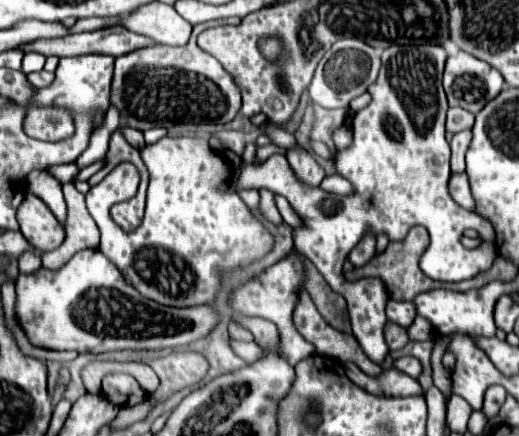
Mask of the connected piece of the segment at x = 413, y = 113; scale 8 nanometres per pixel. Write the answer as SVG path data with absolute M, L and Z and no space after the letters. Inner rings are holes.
M392 45L384 49L382 53L382 67L378 73L376 83L368 87L368 93L372 95L372 101L368 107L360 109L352 117L352 145L344 151L338 151L336 157L336 169L338 175L348 179L354 185L352 195L326 195L324 199L316 197L314 203L298 203L298 193L294 195L288 187L288 161L284 155L270 155L262 163L250 163L242 165L240 175L236 179L236 191L240 189L260 189L266 187L276 195L284 195L292 209L300 215L304 221L302 229L294 229L294 247L308 257L316 269L322 273L322 277L328 281L331 289L341 294L348 301L350 321L354 337L360 341L360 347L374 363L382 363L384 357L389 354L389 348L384 339L384 326L386 324L387 290L383 282L378 278L363 278L356 282L348 282L343 276L342 266L348 253L360 243L360 239L366 233L380 235L386 233L390 241L400 241L406 237L408 229L414 225L424 225L430 233L430 245L420 257L420 269L430 279L440 281L462 281L472 279L478 273L484 273L494 263L494 227L488 219L480 217L474 211L466 211L448 195L448 179L450 179L450 145L444 139L444 121L446 121L446 95L442 89L442 71L444 71L446 51L440 45L414 45L414 47L400 47ZM467 229L478 231L478 237L482 239L482 245L478 249L466 249L460 239Z

